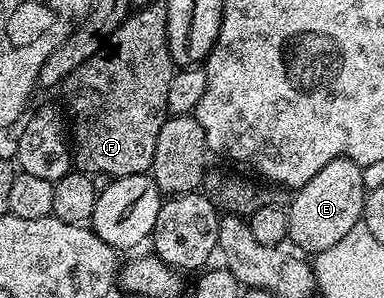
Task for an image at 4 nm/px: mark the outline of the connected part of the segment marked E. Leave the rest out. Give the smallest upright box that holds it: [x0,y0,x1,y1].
[287,157,365,255]

